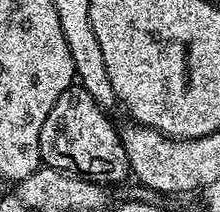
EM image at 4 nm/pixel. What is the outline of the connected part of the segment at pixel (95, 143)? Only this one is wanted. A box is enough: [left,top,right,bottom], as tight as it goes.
[39,85,130,185]

